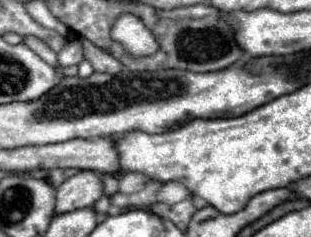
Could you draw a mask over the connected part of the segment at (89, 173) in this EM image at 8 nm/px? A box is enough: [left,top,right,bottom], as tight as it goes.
[55,170,103,214]

